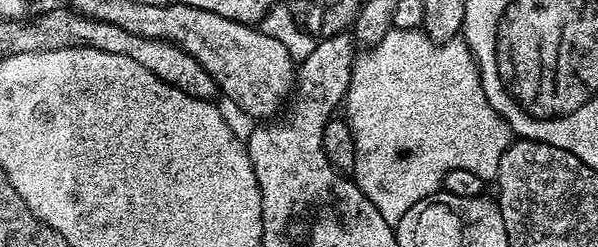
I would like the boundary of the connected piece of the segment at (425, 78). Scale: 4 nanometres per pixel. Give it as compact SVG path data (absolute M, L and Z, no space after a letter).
M393 29L385 33L379 42L373 44L372 48L365 51L368 52L360 58L357 56L353 60L351 81L346 89L346 96L348 95L346 118L352 127L354 141L356 142L354 182L360 186L366 197L370 197L374 209L378 209L378 213L382 213L382 217L386 217L388 223L395 224L407 211L414 209L414 205L418 205L418 201L437 194L441 190L444 172L446 171L470 169L470 173L478 173L478 177L482 177L486 181L495 180L496 171L499 169L502 157L506 153L508 132L505 131L500 119L496 119L496 116L489 110L488 104L484 102L484 95L481 94L480 86L477 84L476 71L473 70L472 61L468 58L467 51L464 50L463 41L456 41L451 45L434 45L423 30L413 30L409 35L409 32Z

